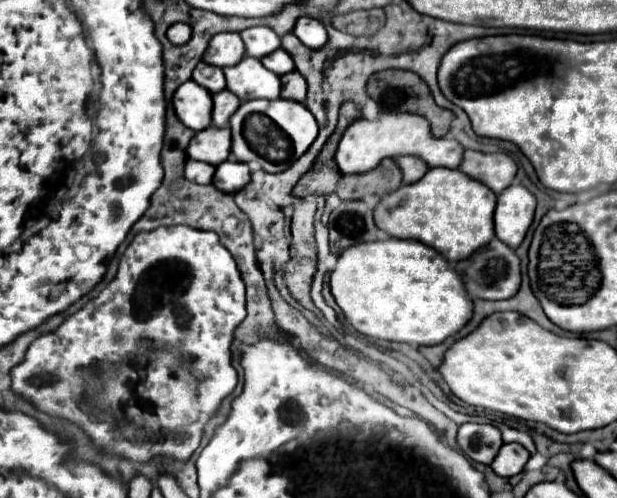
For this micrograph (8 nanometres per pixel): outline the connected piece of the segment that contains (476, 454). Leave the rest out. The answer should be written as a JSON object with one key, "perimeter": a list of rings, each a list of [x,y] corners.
{"perimeter":[[[463,423],[459,427],[459,445],[463,453],[479,463],[489,465],[497,451],[503,445],[501,431],[493,425],[479,425],[479,423]]]}

